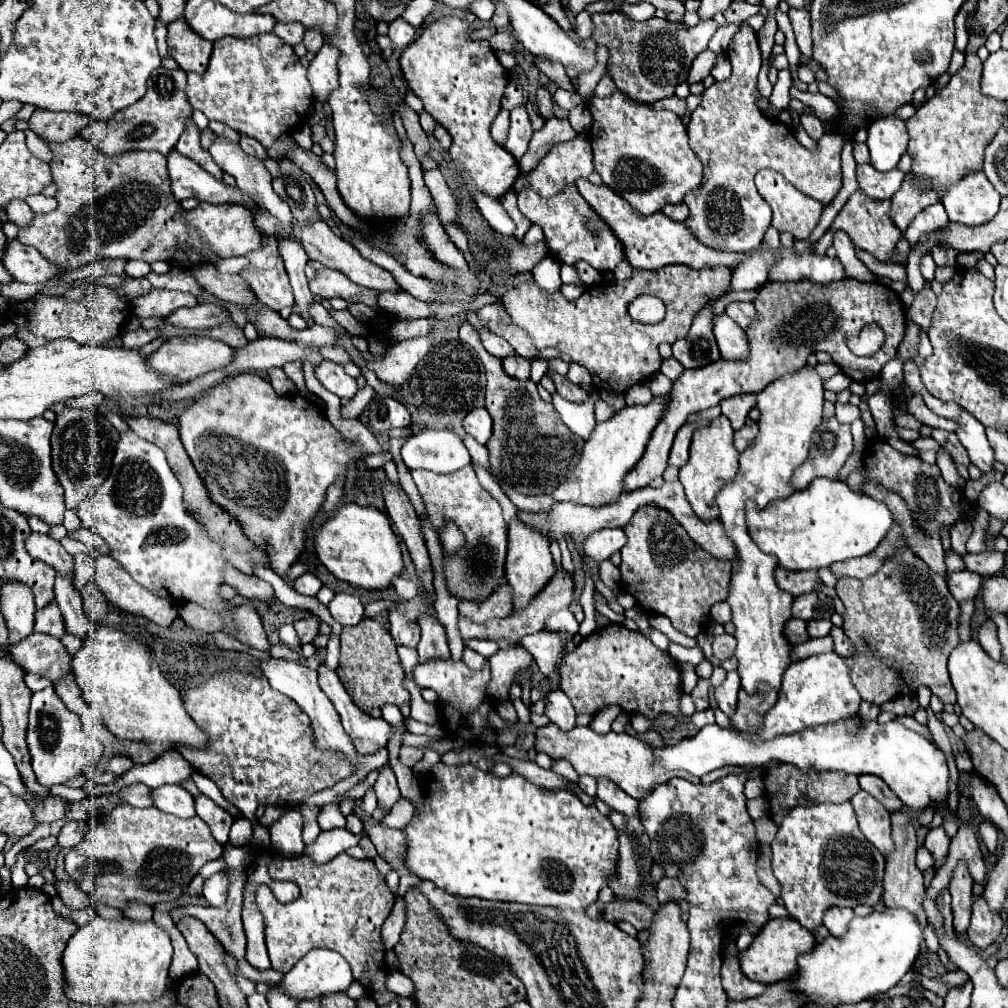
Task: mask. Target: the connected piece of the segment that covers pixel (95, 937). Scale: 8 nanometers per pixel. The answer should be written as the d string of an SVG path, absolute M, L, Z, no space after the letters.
M94 915L90 923L82 925L70 937L62 955L66 995L88 1005L156 1001L166 989L170 961L170 935L152 919L102 919L100 915Z

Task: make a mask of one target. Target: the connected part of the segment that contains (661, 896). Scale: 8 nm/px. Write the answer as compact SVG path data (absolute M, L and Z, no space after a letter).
M668 877L660 880L658 885L654 887L654 893L656 893L656 899L658 899L660 905L664 905L668 901L678 901L678 899L684 899L686 897L686 891L678 883L678 880Z

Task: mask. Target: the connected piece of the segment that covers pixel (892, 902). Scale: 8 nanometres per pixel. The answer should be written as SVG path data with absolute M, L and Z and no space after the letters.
M894 811L892 813L892 841L894 841L894 853L886 857L886 873L884 873L884 895L882 901L886 907L904 907L912 911L922 927L926 925L926 915L922 911L922 893L926 891L924 887L924 877L922 871L916 867L916 825L914 819L908 811Z

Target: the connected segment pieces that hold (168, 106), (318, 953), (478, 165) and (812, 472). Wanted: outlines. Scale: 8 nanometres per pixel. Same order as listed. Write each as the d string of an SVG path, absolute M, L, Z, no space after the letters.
M160 67L150 75L148 91L140 101L122 109L122 113L116 113L114 117L110 117L110 121L92 121L82 131L82 135L94 149L104 151L106 155L124 153L132 149L154 149L168 155L178 143L178 137L186 127L186 119L192 115L192 107L186 101L184 89L186 73L182 69Z
M314 949L304 955L282 979L286 993L298 999L312 999L346 991L354 981L350 965L340 953L330 949Z
M442 17L430 23L422 35L404 49L400 67L410 89L422 99L424 109L452 135L452 147L448 149L450 159L462 165L480 193L500 201L520 175L518 161L490 135L490 125L500 111L500 99L510 73L500 65L488 41L468 39L470 31L468 23L456 17Z
M836 417L822 421L812 435L810 457L794 473L794 487L806 487L816 477L834 479L846 459L852 455L850 425L838 423Z

